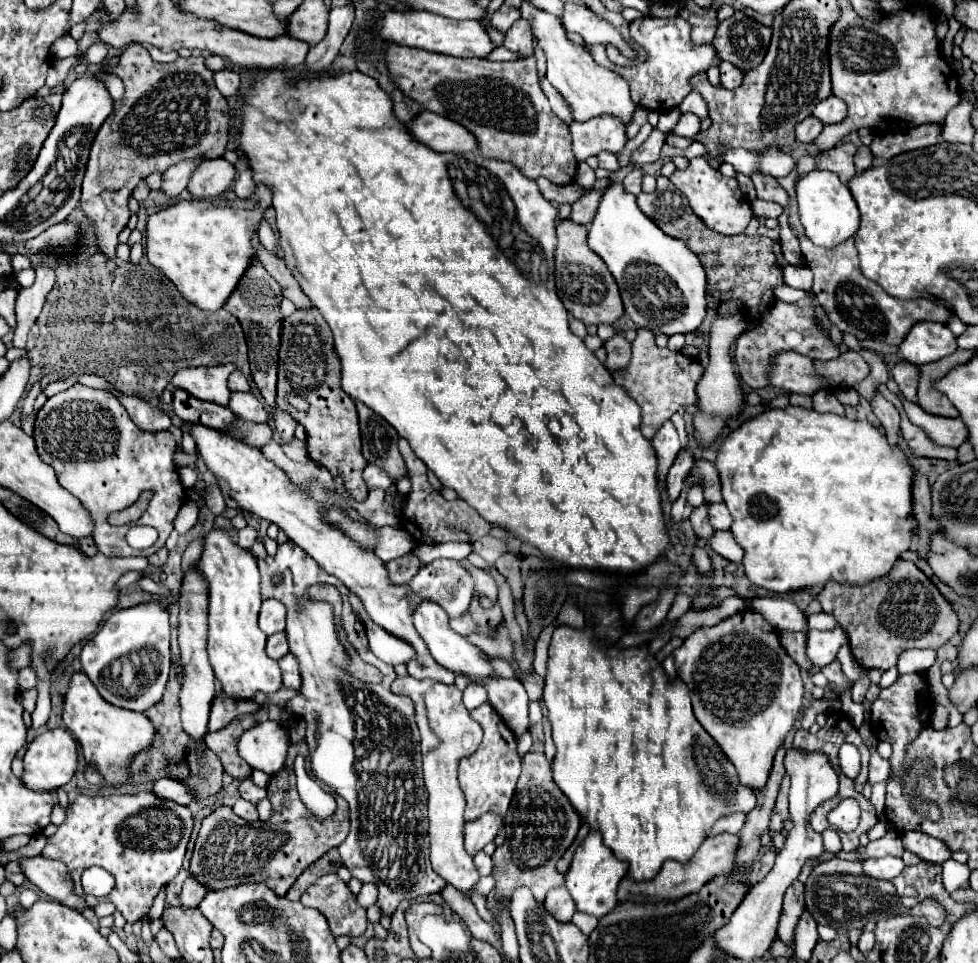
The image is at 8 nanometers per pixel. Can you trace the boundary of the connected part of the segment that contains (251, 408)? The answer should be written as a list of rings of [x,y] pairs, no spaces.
[[[231,392],[229,408],[237,416],[241,416],[243,420],[249,420],[249,422],[255,422],[255,424],[267,422],[267,410],[265,410],[265,406],[251,392]]]

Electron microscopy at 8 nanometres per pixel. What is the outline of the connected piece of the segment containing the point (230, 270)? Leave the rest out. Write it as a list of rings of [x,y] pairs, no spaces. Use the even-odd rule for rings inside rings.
[[[260,183],[256,187],[253,195],[259,200],[237,198],[223,204],[211,199],[179,200],[147,218],[145,254],[149,262],[199,308],[219,310],[247,270],[249,258],[255,256],[251,232],[259,226],[265,208],[271,206],[268,186]]]

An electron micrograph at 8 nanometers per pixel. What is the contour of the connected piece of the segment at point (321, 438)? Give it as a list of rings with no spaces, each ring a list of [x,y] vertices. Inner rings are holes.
[[[311,306],[305,310],[295,310],[281,326],[281,346],[279,346],[279,380],[277,380],[277,404],[281,410],[293,412],[293,418],[307,432],[307,450],[311,460],[325,466],[331,474],[343,474],[345,488],[357,500],[365,500],[367,484],[361,474],[367,460],[361,454],[359,418],[355,402],[341,388],[341,362],[335,352],[333,334],[321,316],[321,312]],[[289,394],[297,394],[309,402],[307,412],[299,412],[289,404]]]

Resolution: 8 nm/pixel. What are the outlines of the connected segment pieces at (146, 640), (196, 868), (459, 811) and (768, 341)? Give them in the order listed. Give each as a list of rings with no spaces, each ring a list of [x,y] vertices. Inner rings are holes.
[[[149,602],[149,604],[137,604],[131,608],[121,608],[117,612],[113,612],[107,620],[105,626],[91,638],[85,642],[83,650],[81,650],[81,666],[83,672],[89,676],[89,680],[95,684],[95,688],[99,690],[99,694],[113,706],[121,706],[127,710],[135,710],[135,712],[145,712],[151,704],[155,704],[165,690],[167,684],[167,676],[169,676],[169,664],[171,664],[171,650],[169,650],[169,638],[171,638],[171,626],[169,626],[169,616],[167,616],[167,608],[161,606],[159,602]],[[141,650],[149,650],[149,652],[159,652],[159,670],[155,672],[153,680],[147,682],[139,670],[129,664],[129,654],[131,652],[141,652]],[[119,662],[119,672],[111,672],[111,666]]]
[[[293,744],[285,768],[271,776],[267,786],[267,796],[273,804],[271,820],[255,824],[243,822],[231,806],[221,806],[203,818],[195,850],[191,856],[189,872],[193,878],[201,880],[207,890],[221,890],[237,884],[265,884],[277,896],[285,896],[293,886],[297,876],[321,858],[331,848],[339,846],[349,834],[349,806],[337,796],[337,814],[325,822],[313,818],[305,804],[301,802],[295,788],[293,760],[297,754],[307,754],[305,744]]]
[[[411,676],[397,678],[393,682],[395,694],[407,694],[415,704],[415,720],[421,732],[421,754],[423,754],[423,776],[425,776],[425,788],[429,794],[429,838],[431,838],[431,864],[433,870],[447,880],[447,884],[459,888],[461,892],[467,892],[479,916],[491,924],[497,926],[491,912],[485,906],[485,896],[477,894],[473,888],[479,880],[479,872],[473,864],[473,858],[463,848],[463,810],[465,810],[465,796],[461,792],[461,786],[457,782],[457,762],[463,756],[471,756],[483,738],[483,728],[477,724],[469,710],[463,706],[461,690],[457,686],[447,686],[433,680],[415,680]]]
[[[799,300],[795,304],[787,302],[773,302],[771,310],[767,316],[761,318],[759,328],[747,330],[737,338],[735,346],[735,364],[739,370],[741,380],[751,386],[753,390],[767,386],[767,364],[771,356],[780,351],[793,350],[799,354],[805,354],[809,358],[819,358],[819,360],[831,360],[839,356],[837,348],[829,342],[829,320],[819,306],[819,302],[813,300]]]

